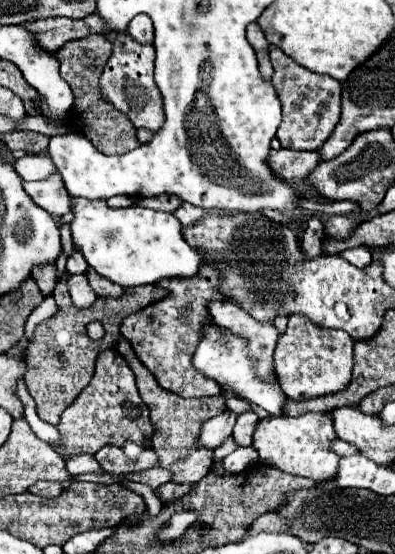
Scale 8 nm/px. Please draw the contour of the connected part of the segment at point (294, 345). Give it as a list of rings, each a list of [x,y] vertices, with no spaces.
[[[291,315],[285,335],[279,337],[273,355],[275,373],[289,399],[303,401],[343,391],[351,383],[353,339],[345,331],[323,331],[307,317]]]

